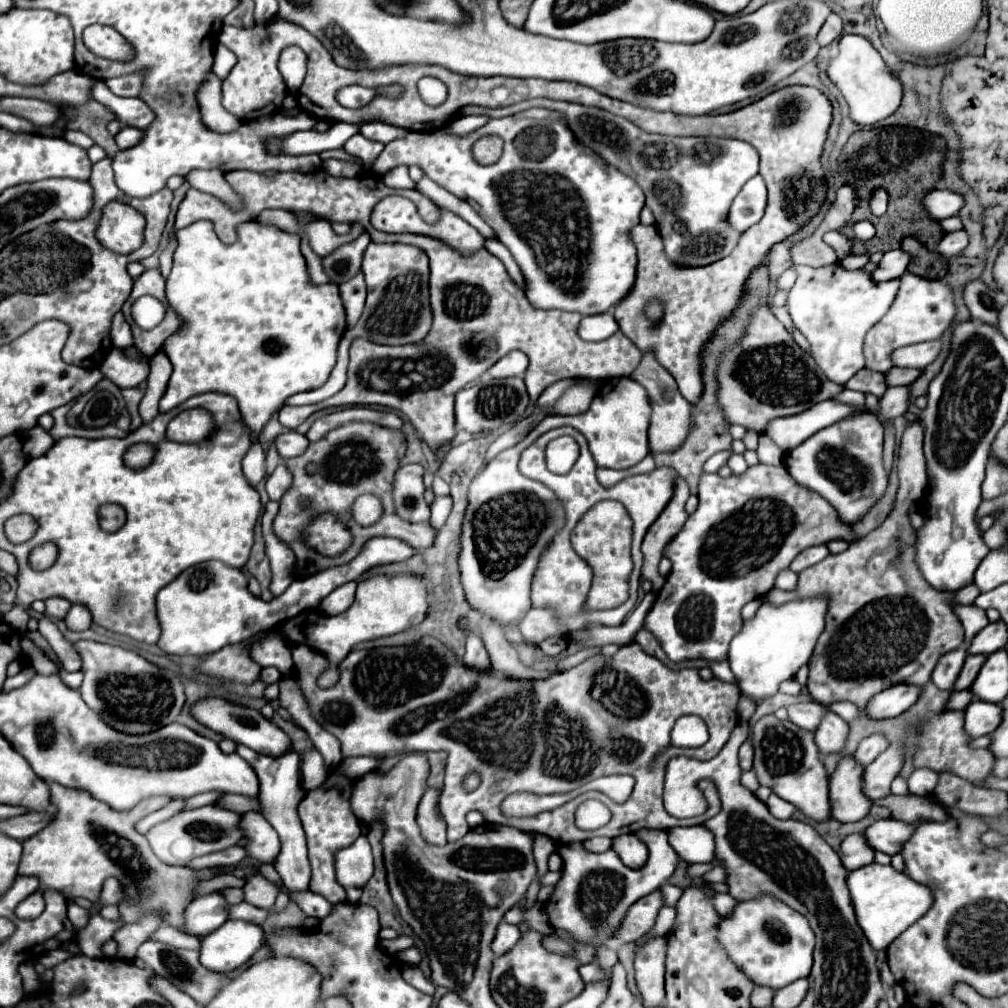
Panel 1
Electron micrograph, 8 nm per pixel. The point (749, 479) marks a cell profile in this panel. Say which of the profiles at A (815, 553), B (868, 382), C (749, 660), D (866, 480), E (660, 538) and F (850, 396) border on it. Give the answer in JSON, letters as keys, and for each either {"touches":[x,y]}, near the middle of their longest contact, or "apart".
{"A":{"touches":[804,549]},"B":"apart","C":{"touches":[732,639]},"D":{"touches":[819,495]},"E":{"touches":[674,535]},"F":"apart"}

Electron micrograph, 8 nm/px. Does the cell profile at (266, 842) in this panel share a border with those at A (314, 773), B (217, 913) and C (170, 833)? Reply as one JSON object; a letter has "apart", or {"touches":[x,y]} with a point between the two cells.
{"A":"apart","B":"apart","C":{"touches":[239,828]}}

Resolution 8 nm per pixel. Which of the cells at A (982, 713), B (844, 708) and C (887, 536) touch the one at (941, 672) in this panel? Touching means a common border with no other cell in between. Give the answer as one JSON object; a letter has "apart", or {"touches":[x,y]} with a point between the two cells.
{"A":"apart","B":"apart","C":{"touches":[939,658]}}

